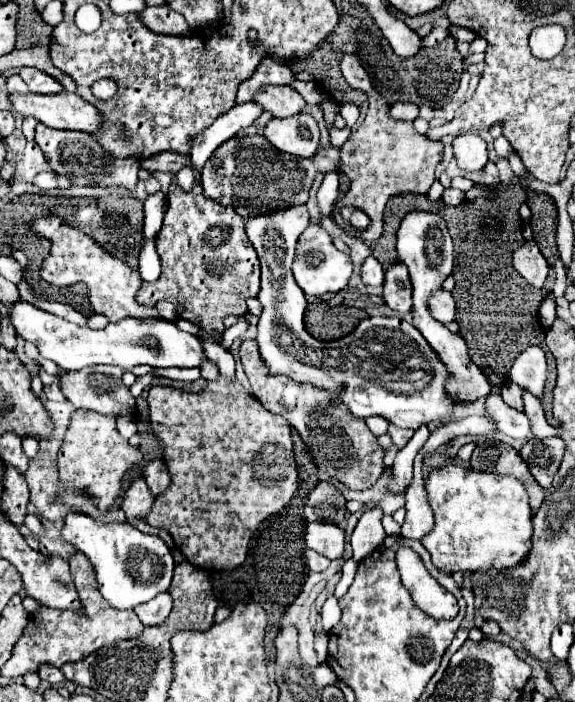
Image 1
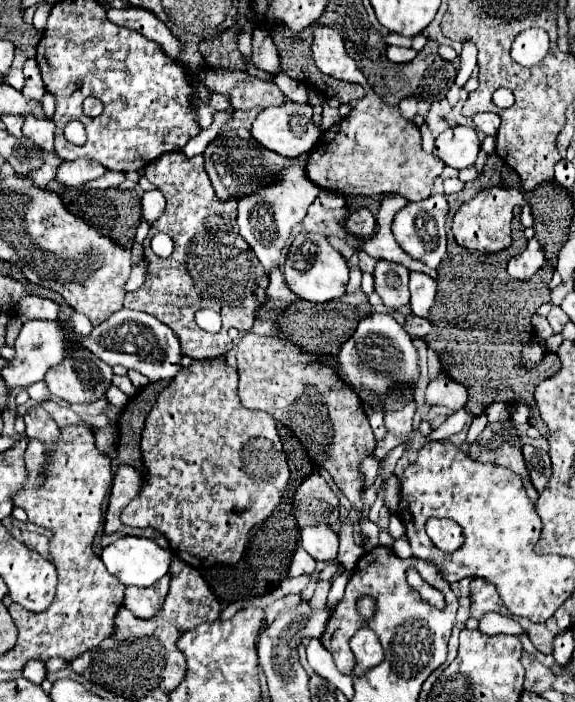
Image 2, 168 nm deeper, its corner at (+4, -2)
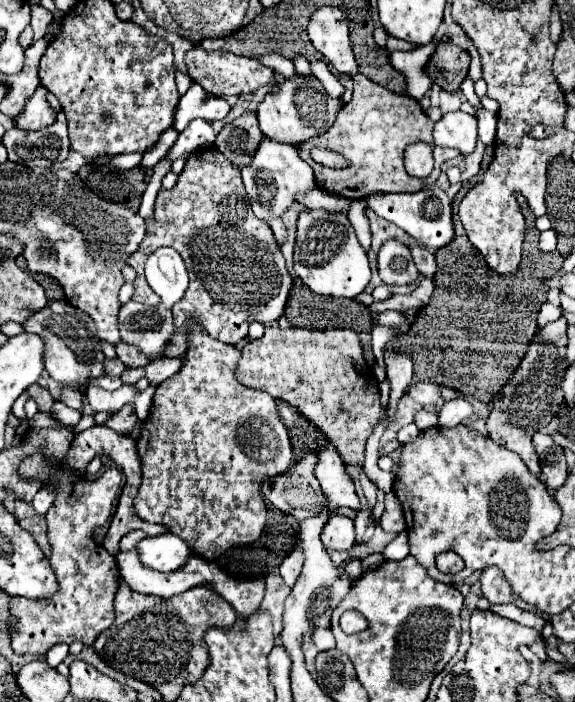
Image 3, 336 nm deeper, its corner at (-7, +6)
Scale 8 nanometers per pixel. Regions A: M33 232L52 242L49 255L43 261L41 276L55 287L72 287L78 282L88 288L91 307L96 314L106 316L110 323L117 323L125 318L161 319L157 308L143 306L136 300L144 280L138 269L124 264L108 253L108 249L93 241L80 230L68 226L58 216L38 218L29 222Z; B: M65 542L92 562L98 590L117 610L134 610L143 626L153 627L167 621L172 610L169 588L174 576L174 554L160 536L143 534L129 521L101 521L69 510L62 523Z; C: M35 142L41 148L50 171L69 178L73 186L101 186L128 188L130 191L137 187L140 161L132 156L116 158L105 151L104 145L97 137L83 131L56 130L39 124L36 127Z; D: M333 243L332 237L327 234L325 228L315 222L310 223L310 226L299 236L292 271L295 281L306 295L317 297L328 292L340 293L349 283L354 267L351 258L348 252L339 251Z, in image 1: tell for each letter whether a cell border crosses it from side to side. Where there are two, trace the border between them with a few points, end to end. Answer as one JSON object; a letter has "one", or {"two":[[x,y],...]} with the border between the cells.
{"A":"one","B":{"two":[[167,591],[159,593],[149,601],[140,603],[133,609]]},"C":"one","D":"one"}

